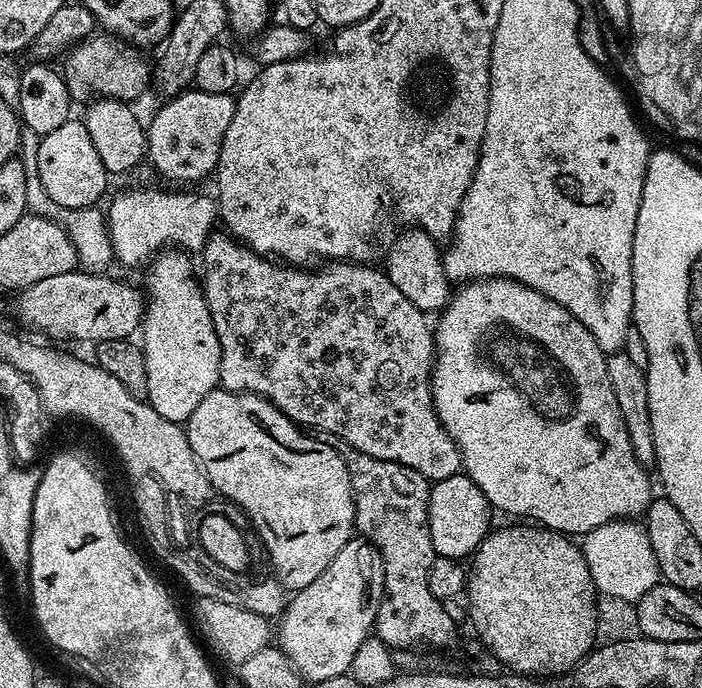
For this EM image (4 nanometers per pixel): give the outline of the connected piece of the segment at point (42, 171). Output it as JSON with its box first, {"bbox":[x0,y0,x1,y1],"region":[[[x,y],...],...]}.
{"bbox":[37,118,110,208],"region":[[[69,118],[66,122],[62,122],[62,126],[58,126],[58,130],[41,136],[37,158],[38,178],[42,178],[42,186],[46,190],[46,194],[50,194],[50,198],[54,198],[54,202],[58,202],[58,206],[90,208],[101,203],[99,200],[103,198],[104,191],[108,188],[110,173],[102,164],[97,151],[94,150],[93,143],[90,142],[89,131],[86,130],[83,119]]]}

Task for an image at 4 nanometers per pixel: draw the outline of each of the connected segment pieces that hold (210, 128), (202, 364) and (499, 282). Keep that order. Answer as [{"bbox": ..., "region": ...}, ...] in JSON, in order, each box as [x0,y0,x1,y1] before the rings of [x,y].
[{"bbox":[147,90,236,186],"region":[[[185,90],[177,96],[165,99],[165,104],[147,121],[147,159],[152,159],[156,172],[168,180],[177,180],[177,185],[190,186],[204,180],[216,171],[216,163],[222,150],[222,138],[226,138],[226,130],[230,126],[230,118],[234,118],[236,101],[229,94],[206,94],[199,90]]]},{"bbox":[142,250,220,425],"region":[[[164,250],[147,265],[148,277],[143,287],[146,289],[147,304],[142,325],[144,342],[142,349],[146,364],[147,401],[162,418],[183,425],[194,414],[194,409],[206,394],[210,394],[220,383],[220,343],[214,330],[212,315],[204,297],[204,289],[198,279],[198,272],[192,269],[193,258],[184,250]]]},{"bbox":[432,276,654,538],"region":[[[495,276],[489,280],[464,282],[457,288],[460,289],[451,293],[448,305],[439,313],[440,321],[434,324],[436,354],[432,370],[432,401],[440,425],[460,448],[463,475],[471,478],[478,490],[486,494],[489,505],[497,513],[509,512],[512,518],[523,518],[573,538],[583,537],[584,533],[606,526],[606,522],[611,520],[643,517],[654,499],[652,484],[648,481],[649,469],[634,458],[630,434],[626,434],[626,422],[622,422],[622,410],[618,410],[618,398],[614,398],[614,386],[610,386],[610,374],[606,374],[606,354],[598,346],[594,334],[590,334],[590,330],[586,330],[586,326],[582,326],[566,306],[558,306],[558,302],[517,280]]]}]

